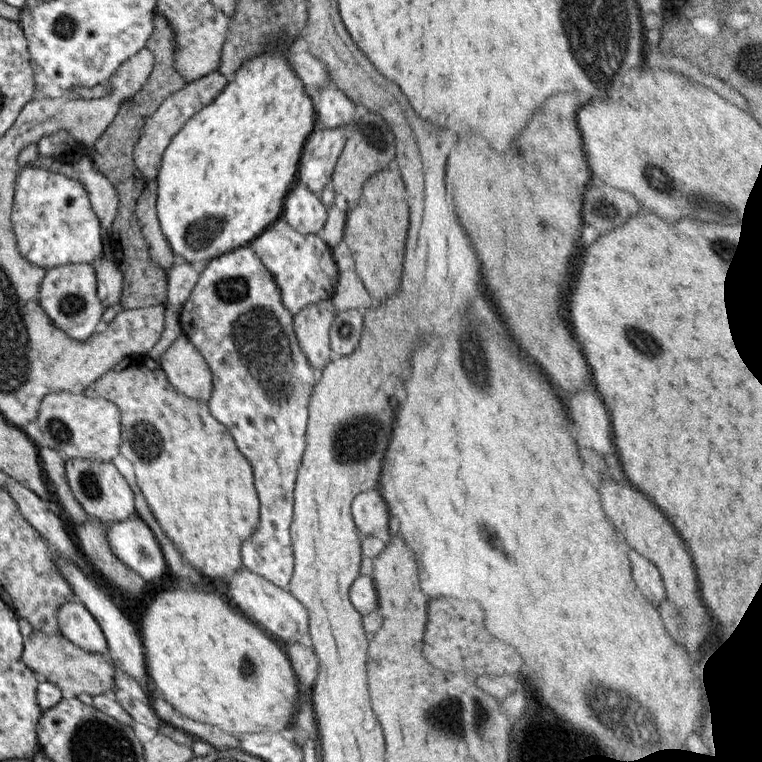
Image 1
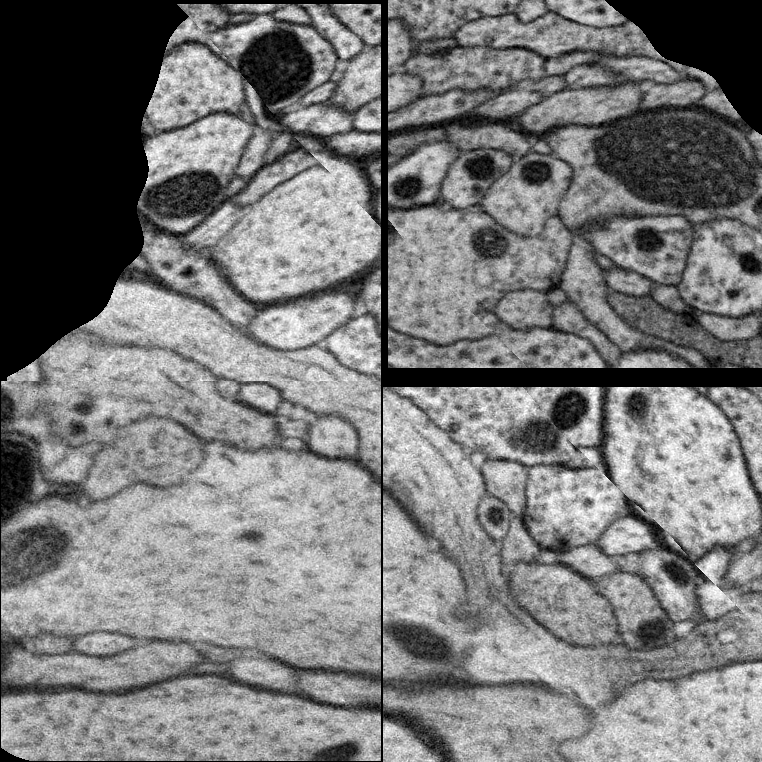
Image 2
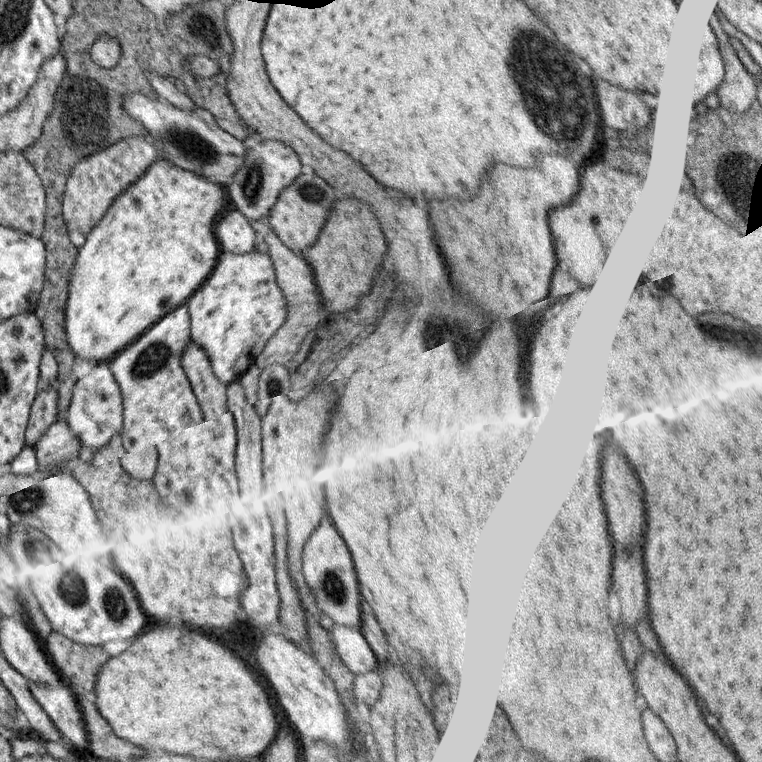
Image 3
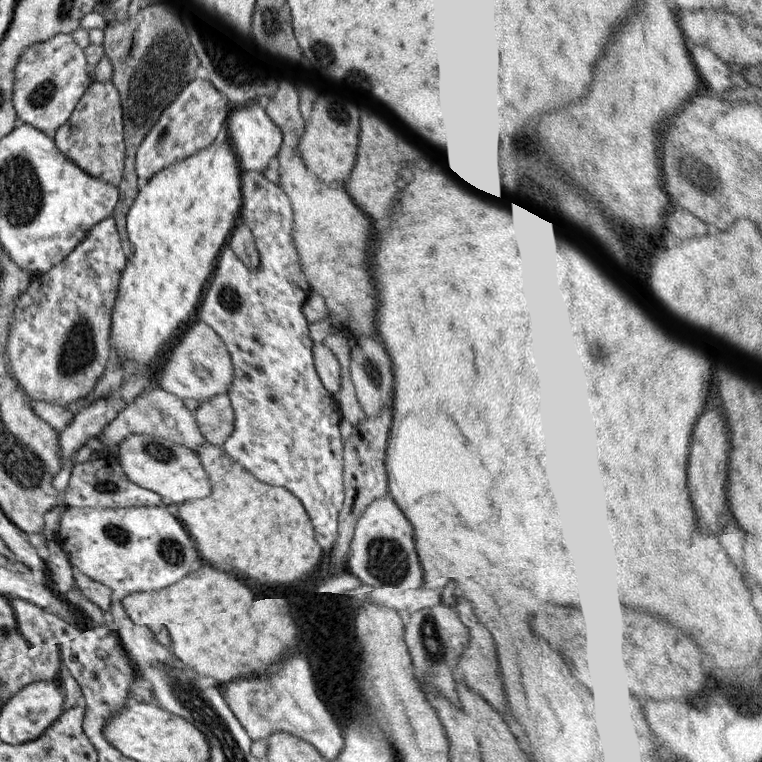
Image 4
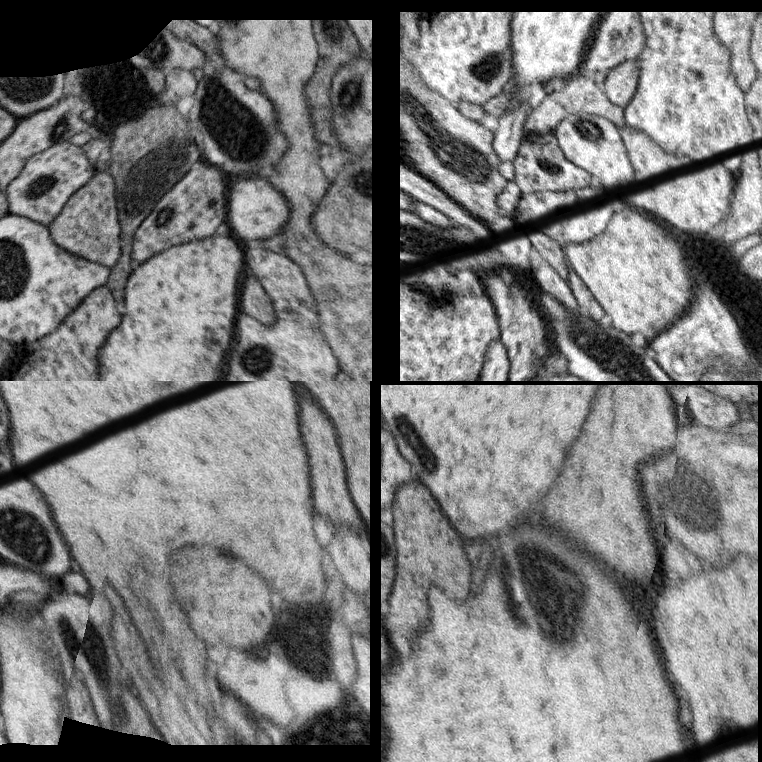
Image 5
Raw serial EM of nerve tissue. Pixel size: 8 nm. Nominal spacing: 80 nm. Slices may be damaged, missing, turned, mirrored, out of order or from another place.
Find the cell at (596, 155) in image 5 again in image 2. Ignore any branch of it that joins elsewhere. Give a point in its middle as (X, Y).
(521, 200)

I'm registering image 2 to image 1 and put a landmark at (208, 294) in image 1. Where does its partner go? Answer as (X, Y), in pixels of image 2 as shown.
(579, 392)

